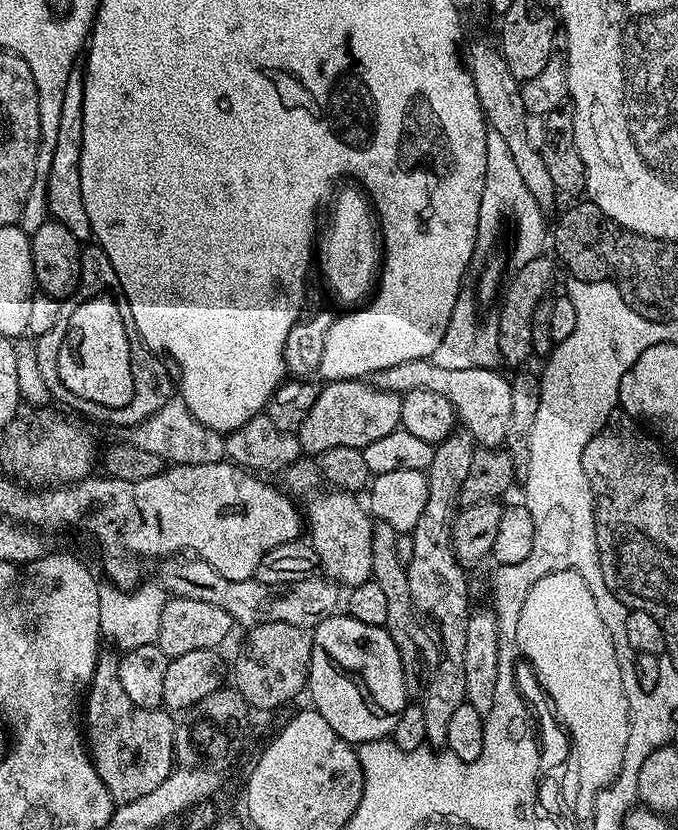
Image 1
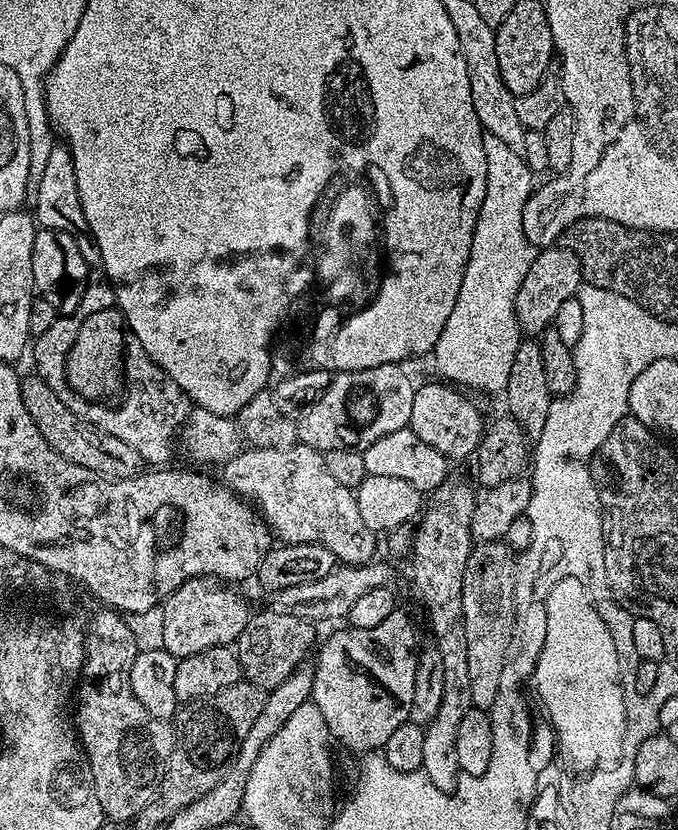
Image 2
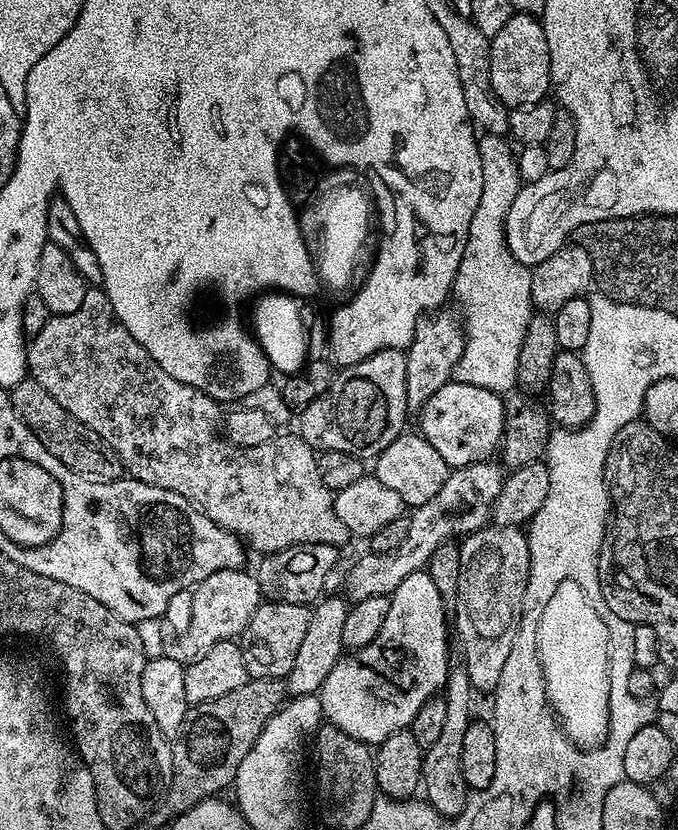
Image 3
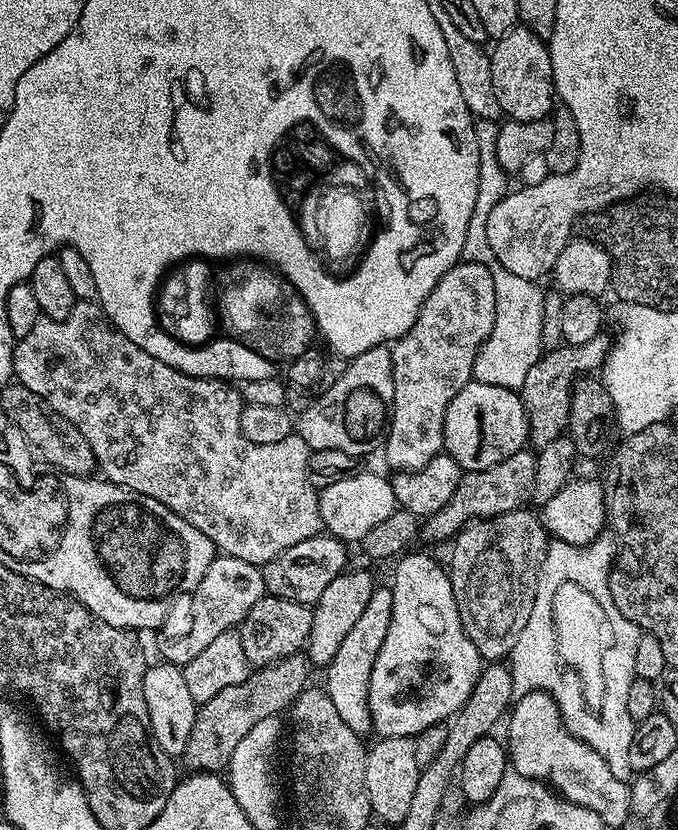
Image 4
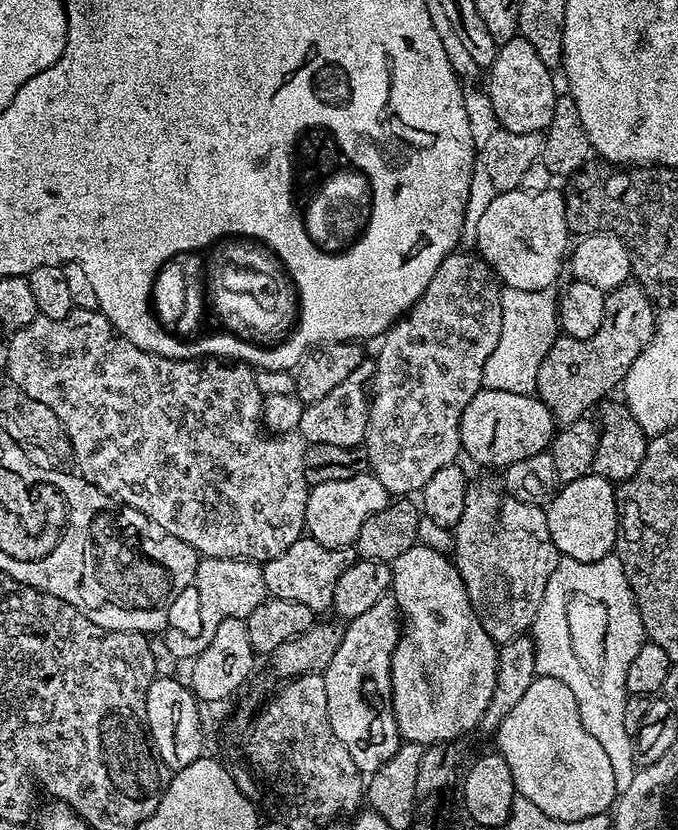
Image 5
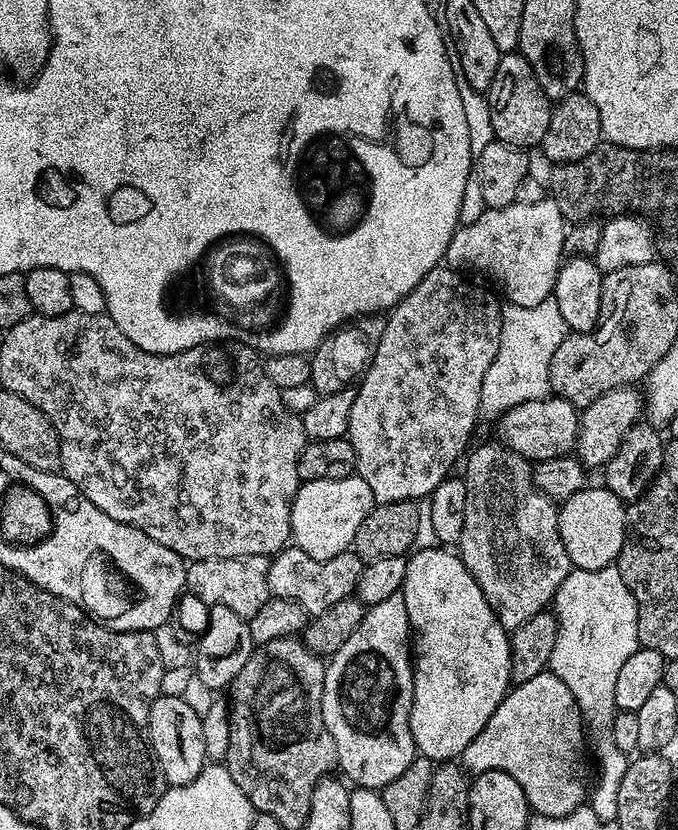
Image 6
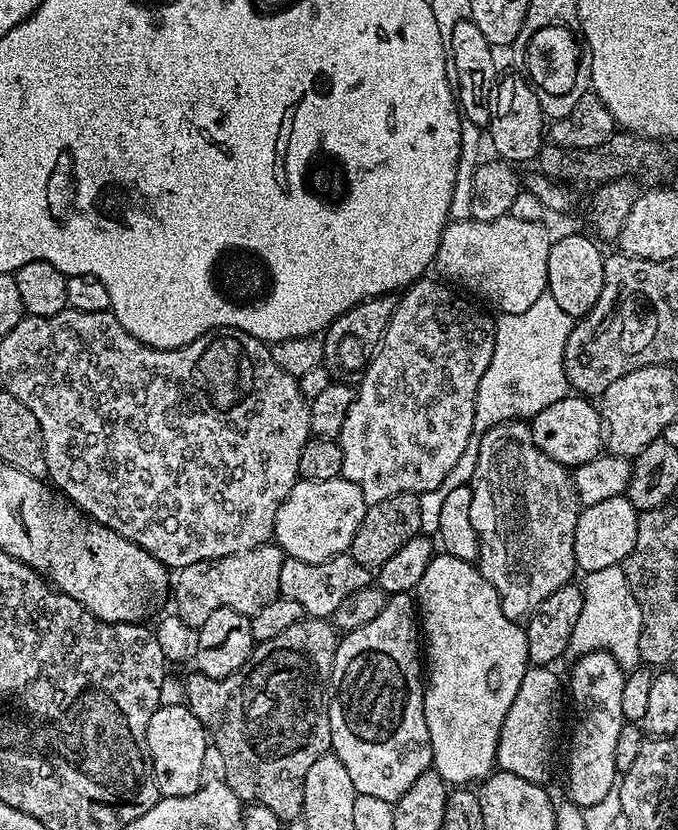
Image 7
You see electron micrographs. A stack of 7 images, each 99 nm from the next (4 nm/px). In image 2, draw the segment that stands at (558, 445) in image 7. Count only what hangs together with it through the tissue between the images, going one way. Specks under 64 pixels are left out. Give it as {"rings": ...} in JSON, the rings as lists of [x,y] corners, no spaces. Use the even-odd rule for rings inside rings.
{"rings":[[[439,382],[440,384],[420,384],[414,394],[414,406],[410,406],[410,427],[422,442],[427,442],[429,446],[434,446],[438,454],[448,457],[449,461],[464,460],[473,455],[480,440],[484,436],[486,420],[480,417],[480,412],[476,409],[476,404],[472,400],[467,400],[463,396],[459,387],[453,386],[448,382]]]}

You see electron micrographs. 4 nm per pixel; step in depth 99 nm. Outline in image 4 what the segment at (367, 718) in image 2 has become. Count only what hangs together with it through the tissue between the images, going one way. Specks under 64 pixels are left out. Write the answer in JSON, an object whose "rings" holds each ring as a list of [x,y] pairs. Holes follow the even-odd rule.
{"rings":[[[409,551],[395,561],[396,581],[390,584],[394,610],[390,614],[390,628],[374,658],[368,683],[368,710],[377,737],[417,736],[434,724],[443,724],[455,716],[470,698],[470,690],[478,682],[482,661],[474,642],[462,626],[458,602],[454,598],[452,577],[445,565],[438,563],[427,551]]]}

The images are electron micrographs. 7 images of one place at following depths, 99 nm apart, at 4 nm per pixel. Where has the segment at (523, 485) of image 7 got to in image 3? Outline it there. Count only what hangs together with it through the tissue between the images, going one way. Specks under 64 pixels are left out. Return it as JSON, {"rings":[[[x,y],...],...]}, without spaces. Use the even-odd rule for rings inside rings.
{"rings":[[[485,526],[463,537],[458,570],[458,590],[454,607],[454,636],[460,639],[464,651],[462,663],[477,693],[495,693],[498,678],[507,662],[514,638],[518,638],[518,626],[522,622],[522,602],[526,598],[526,582],[530,578],[530,546],[527,535],[516,526]]]}

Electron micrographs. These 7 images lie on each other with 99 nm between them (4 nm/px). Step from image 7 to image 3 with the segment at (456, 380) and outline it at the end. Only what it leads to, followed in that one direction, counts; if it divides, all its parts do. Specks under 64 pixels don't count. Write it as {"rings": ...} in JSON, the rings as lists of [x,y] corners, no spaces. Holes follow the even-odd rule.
{"rings":[[[437,311],[435,314],[428,314],[421,319],[416,326],[416,333],[411,344],[406,349],[406,398],[408,399],[409,409],[419,410],[430,398],[430,394],[434,394],[434,390],[442,390],[442,386],[446,386],[453,379],[456,367],[458,366],[458,358],[462,358],[462,350],[464,349],[464,325],[459,315]]]}

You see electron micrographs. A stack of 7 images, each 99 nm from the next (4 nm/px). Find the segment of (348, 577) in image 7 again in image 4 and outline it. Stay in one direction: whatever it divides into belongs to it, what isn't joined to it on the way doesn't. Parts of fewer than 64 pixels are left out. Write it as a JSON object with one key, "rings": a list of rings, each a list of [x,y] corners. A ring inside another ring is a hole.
{"rings":[[[327,534],[311,536],[306,542],[298,542],[286,551],[280,552],[273,560],[263,565],[264,590],[267,595],[286,598],[290,602],[298,602],[309,606],[315,605],[318,598],[322,598],[322,590],[340,572],[345,571],[348,552],[345,541]]]}

